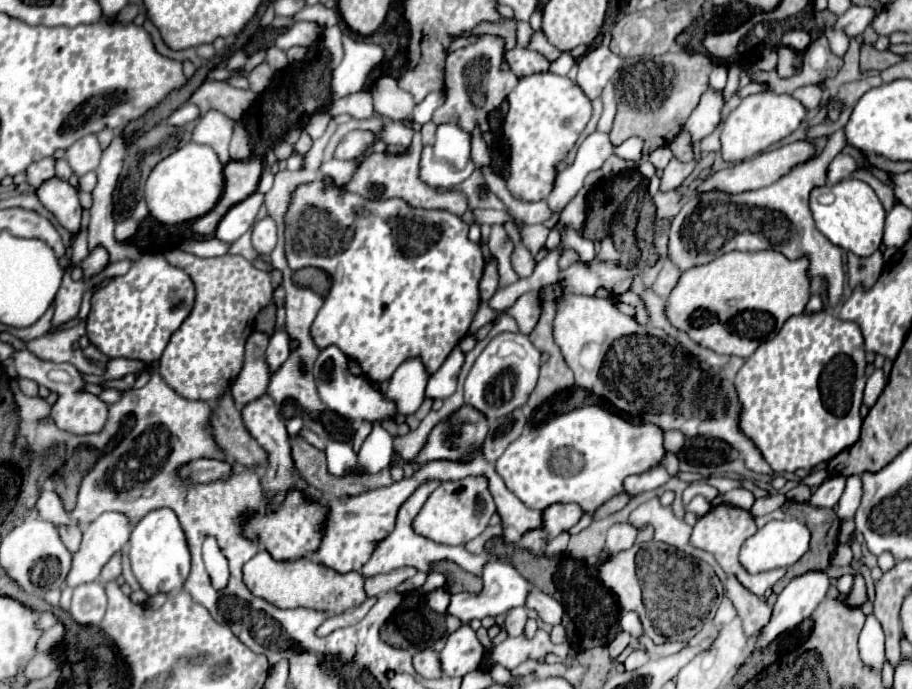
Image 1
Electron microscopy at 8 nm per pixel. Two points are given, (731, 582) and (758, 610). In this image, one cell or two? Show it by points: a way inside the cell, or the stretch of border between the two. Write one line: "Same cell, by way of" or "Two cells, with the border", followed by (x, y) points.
Same cell, by way of (746, 598)

